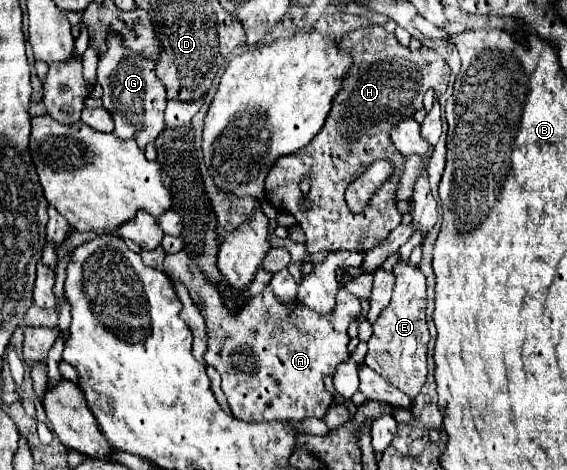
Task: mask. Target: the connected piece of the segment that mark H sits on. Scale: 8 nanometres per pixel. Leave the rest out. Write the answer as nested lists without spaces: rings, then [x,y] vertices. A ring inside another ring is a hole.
[[[381,25],[361,27],[343,37],[345,49],[349,37],[349,53],[357,53],[353,55],[355,65],[347,73],[345,85],[333,101],[333,109],[321,133],[317,133],[317,137],[305,149],[279,157],[265,179],[265,199],[271,201],[273,207],[285,209],[297,217],[299,227],[307,235],[309,253],[341,249],[365,253],[381,243],[385,235],[401,223],[401,213],[395,207],[395,189],[403,169],[403,155],[393,149],[389,129],[393,129],[397,121],[403,121],[405,117],[411,117],[415,111],[423,109],[423,97],[433,85],[447,85],[449,81],[449,65],[445,65],[445,61],[433,49],[421,47],[419,51],[409,51]],[[379,159],[393,161],[393,167],[397,167],[393,171],[393,179],[387,179],[375,191],[371,201],[365,205],[365,215],[351,213],[343,197],[347,185]],[[303,179],[311,179],[311,209],[307,213],[299,209],[299,183]]]

